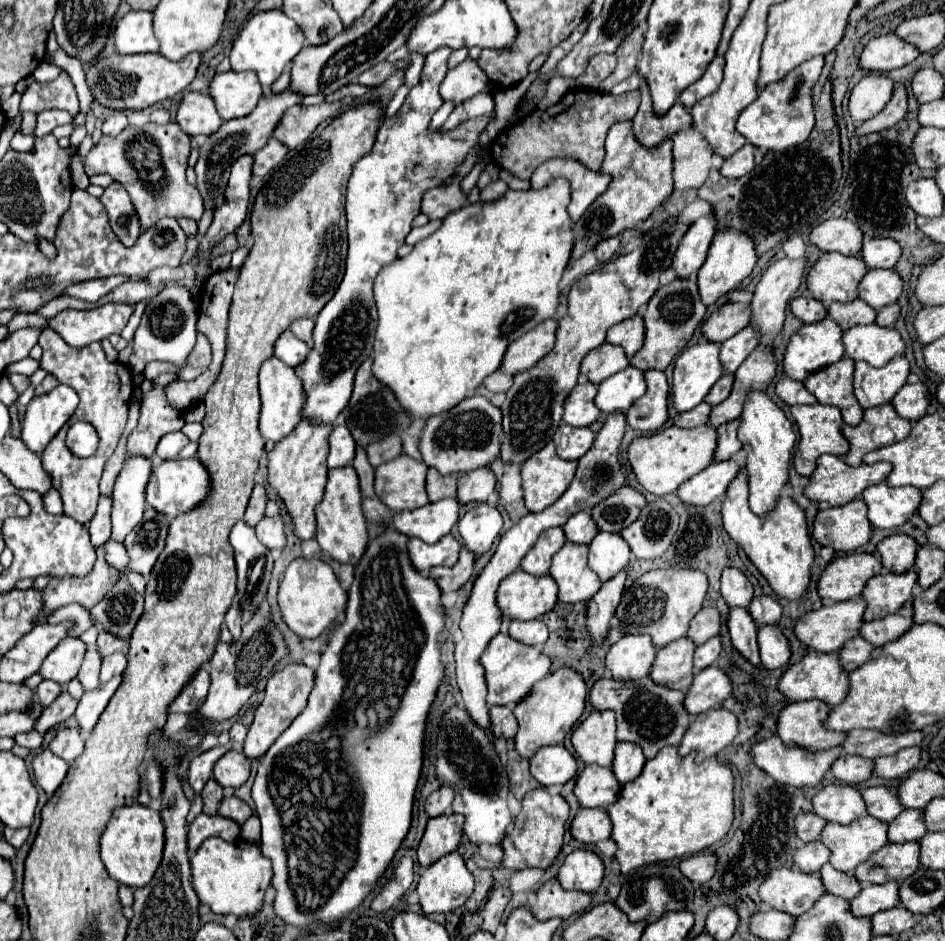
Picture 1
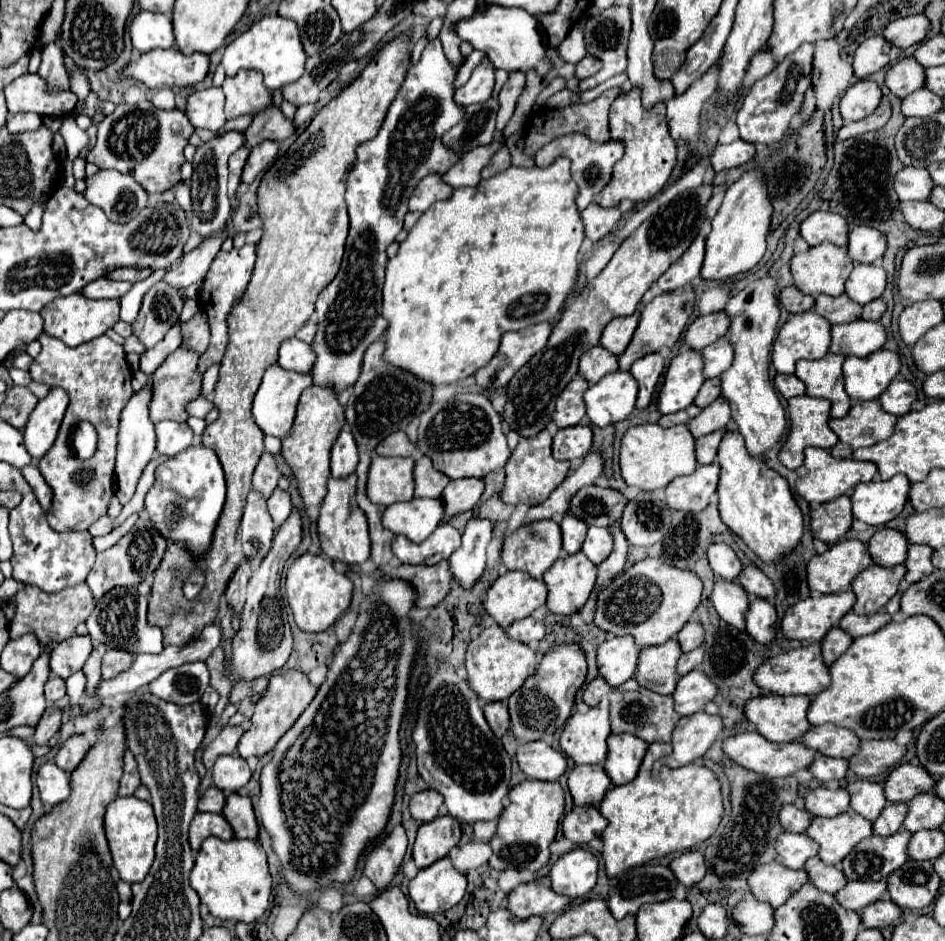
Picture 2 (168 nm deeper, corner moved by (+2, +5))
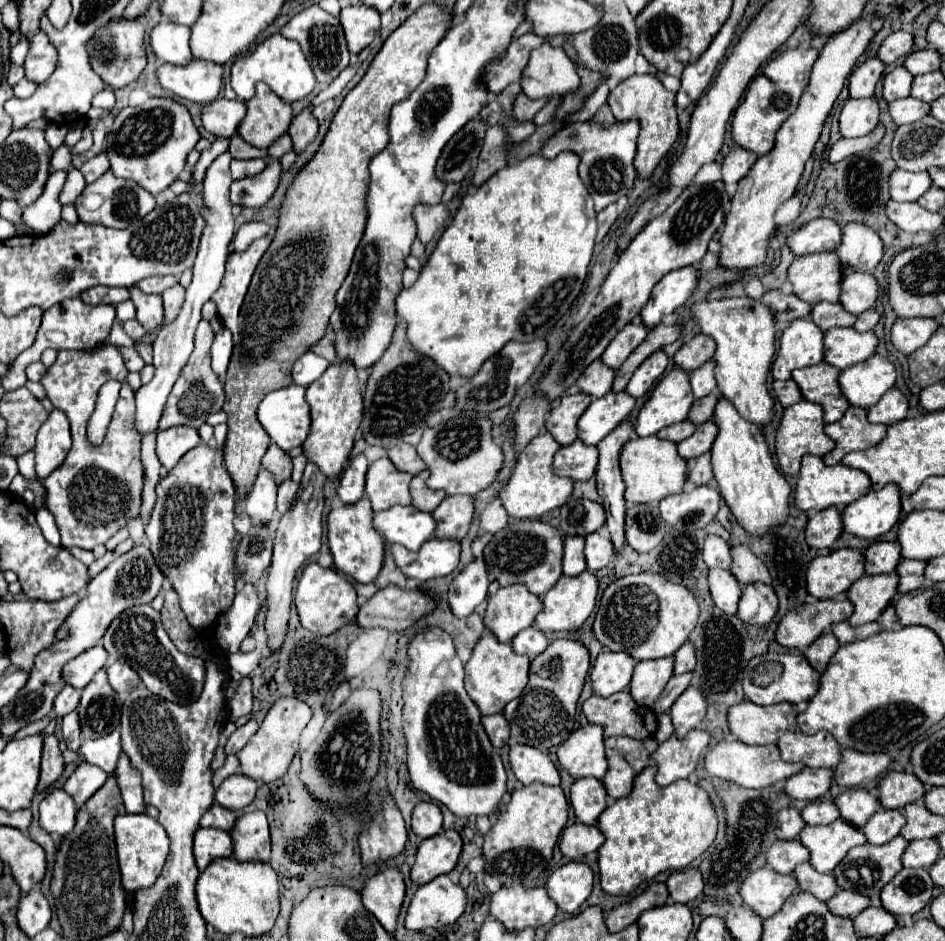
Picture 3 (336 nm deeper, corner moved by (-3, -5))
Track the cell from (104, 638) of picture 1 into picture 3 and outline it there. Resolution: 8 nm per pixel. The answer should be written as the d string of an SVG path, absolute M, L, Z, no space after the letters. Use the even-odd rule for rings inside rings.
M100 669L94 675L94 679L84 687L82 699L80 699L80 705L78 705L78 713L80 713L80 727L82 727L84 739L104 737L120 725L120 703L116 703L116 693L106 679L106 669Z

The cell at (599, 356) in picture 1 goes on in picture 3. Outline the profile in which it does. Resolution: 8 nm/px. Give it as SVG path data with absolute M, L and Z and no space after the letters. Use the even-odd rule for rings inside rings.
M596 359L584 369L584 373L576 383L584 393L592 397L602 397L612 389L612 381L614 381L614 371L608 365L604 365L600 359Z

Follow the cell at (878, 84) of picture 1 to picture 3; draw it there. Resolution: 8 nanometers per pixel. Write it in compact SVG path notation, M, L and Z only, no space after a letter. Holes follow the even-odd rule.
M848 99L840 113L840 133L842 137L862 137L878 125L878 101L868 99Z

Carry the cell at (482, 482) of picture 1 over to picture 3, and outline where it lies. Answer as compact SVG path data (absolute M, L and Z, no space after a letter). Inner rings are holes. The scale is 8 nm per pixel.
M470 495L446 497L436 511L432 513L438 521L436 537L438 539L462 539L468 533L468 527L474 517L474 499Z

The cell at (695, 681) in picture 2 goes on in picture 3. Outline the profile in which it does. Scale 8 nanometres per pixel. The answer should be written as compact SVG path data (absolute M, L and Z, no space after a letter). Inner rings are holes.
M688 687L670 709L672 723L676 727L678 737L686 737L688 731L700 725L706 717L706 697L698 687Z

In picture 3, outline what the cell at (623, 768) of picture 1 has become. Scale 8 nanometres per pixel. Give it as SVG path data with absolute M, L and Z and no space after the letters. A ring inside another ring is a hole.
M630 737L606 739L608 773L604 775L604 787L612 799L630 795L634 777L648 765L654 749L658 749L654 737L646 741L638 741Z

